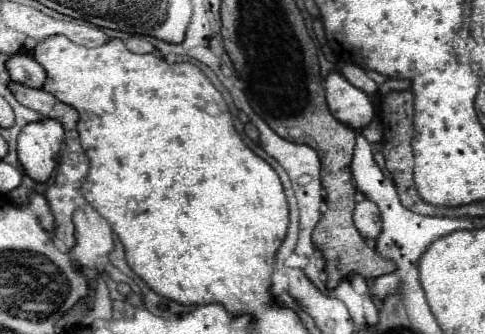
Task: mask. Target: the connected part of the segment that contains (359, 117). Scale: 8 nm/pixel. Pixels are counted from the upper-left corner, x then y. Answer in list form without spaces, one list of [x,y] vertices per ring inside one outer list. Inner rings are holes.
[[[331,71],[325,79],[325,97],[333,117],[353,131],[363,131],[363,127],[371,123],[373,105],[369,97],[347,83],[341,73]]]

